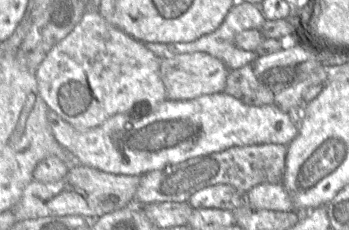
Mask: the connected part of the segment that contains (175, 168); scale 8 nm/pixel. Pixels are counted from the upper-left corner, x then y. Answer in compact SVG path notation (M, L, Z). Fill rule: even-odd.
M274 143L233 146L220 152L169 164L141 176L133 203L145 205L157 202L187 202L195 192L216 184L229 184L246 193L261 183L282 183L287 151L287 145Z

